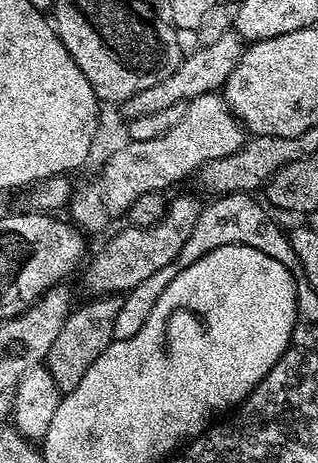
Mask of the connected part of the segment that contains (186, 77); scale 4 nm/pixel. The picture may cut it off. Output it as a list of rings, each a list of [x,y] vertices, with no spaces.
[[[237,33],[222,35],[219,39],[214,39],[211,43],[206,43],[203,47],[198,47],[194,52],[187,54],[183,58],[182,64],[164,81],[156,85],[148,85],[148,89],[140,89],[132,98],[121,104],[120,111],[126,114],[127,120],[136,117],[146,117],[152,113],[158,113],[169,107],[178,107],[190,102],[191,99],[200,97],[204,93],[218,93],[226,86],[226,81],[232,69],[240,61],[244,50],[244,40]]]

